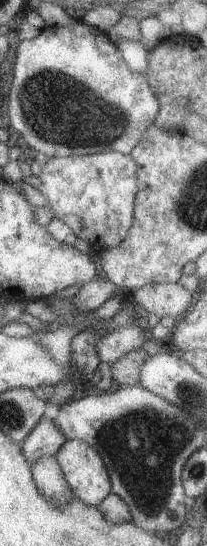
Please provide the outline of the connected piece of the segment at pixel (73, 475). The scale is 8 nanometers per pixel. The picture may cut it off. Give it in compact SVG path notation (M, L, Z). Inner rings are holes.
M65 440L54 457L73 494L84 504L97 507L111 492L104 462L86 442Z

